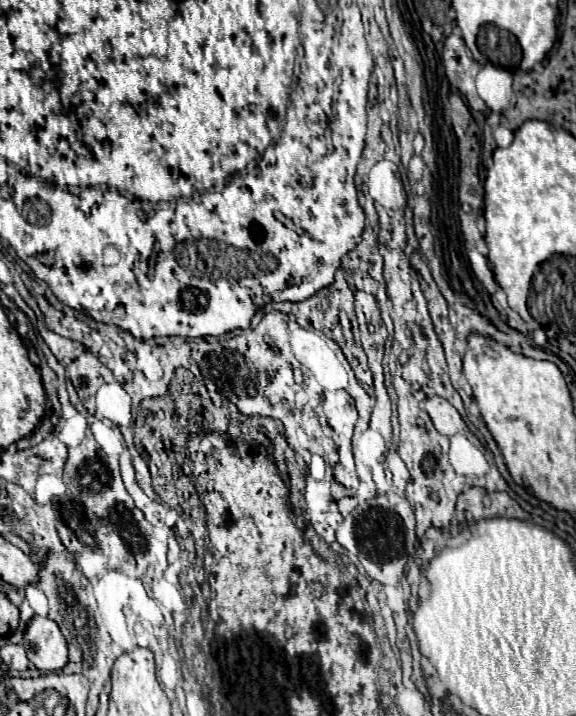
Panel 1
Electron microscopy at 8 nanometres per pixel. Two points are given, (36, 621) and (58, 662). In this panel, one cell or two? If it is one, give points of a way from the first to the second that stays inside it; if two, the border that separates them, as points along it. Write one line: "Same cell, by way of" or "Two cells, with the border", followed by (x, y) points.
Same cell, by way of (51, 662)

